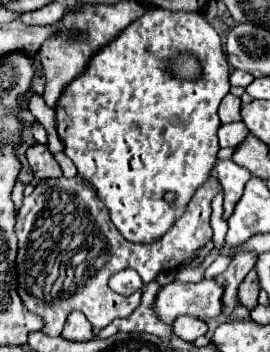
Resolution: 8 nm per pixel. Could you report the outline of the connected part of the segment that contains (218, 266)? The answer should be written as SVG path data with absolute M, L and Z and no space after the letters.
M220 256L218 260L214 260L206 270L204 270L204 278L216 278L218 274L222 274L228 268L230 258L228 256Z

